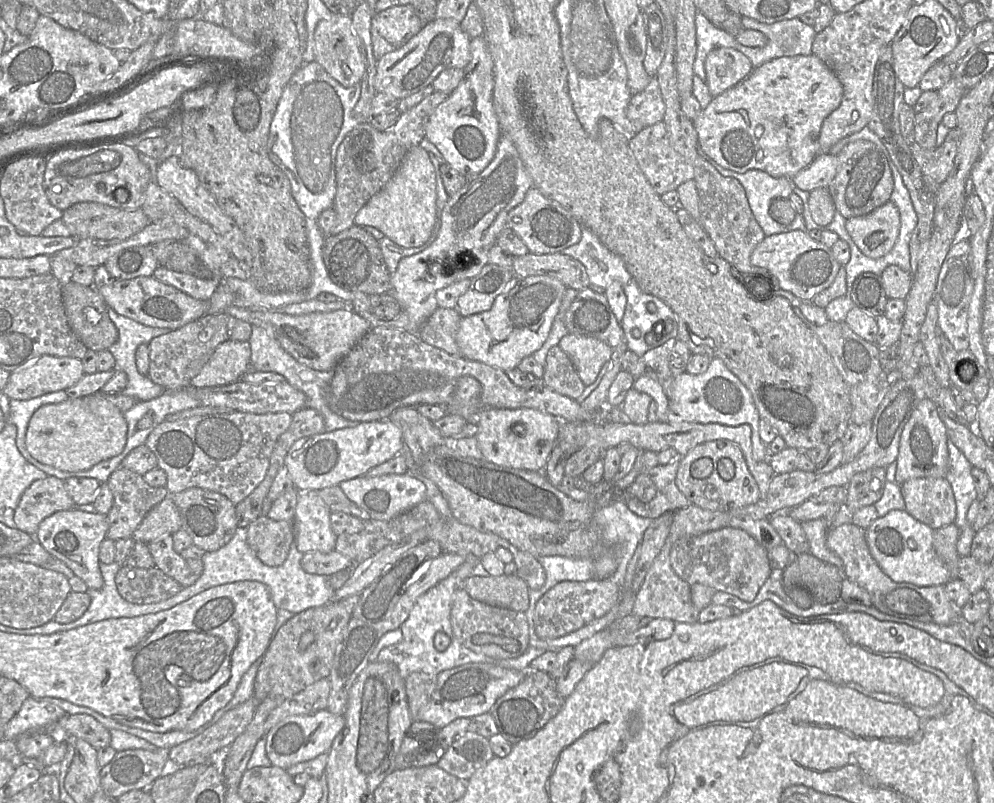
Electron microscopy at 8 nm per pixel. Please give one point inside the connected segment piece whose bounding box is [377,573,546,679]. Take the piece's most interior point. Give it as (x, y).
(431, 612)

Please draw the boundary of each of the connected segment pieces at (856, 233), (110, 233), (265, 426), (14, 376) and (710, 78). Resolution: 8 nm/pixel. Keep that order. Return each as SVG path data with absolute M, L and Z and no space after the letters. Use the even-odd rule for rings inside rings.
M891 201L863 216L848 218L845 227L859 250L878 259L894 247L900 230L900 214Z
M78 202L63 210L61 220L76 239L128 237L151 223L141 208L122 209L98 202Z
M247 412L207 413L157 425L149 434L146 445L156 456L158 467L167 476L166 489L176 494L189 488L202 488L220 493L234 505L249 496L263 481L277 439L290 426L292 414L287 412L253 414Z
M42 355L27 367L11 372L3 393L10 400L30 400L47 393L66 391L85 375L82 360L71 357Z
M732 48L710 51L704 66L706 84L713 98L737 85L754 69L745 55Z

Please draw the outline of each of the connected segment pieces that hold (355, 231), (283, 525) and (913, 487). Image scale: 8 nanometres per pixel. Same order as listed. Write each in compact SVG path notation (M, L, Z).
M354 224L338 234L327 235L323 259L332 279L345 290L363 291L369 295L383 295L391 290L392 274L387 269L379 241L363 226Z
M262 515L247 527L249 547L264 564L271 567L284 563L294 541L294 519L293 522L275 521Z
M945 477L914 478L900 488L905 510L916 520L933 530L955 522L955 496Z

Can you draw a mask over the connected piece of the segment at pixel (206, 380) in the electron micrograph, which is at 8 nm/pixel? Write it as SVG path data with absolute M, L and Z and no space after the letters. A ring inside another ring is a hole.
M226 340L217 346L209 361L190 383L190 387L215 387L239 380L250 368L248 341Z

